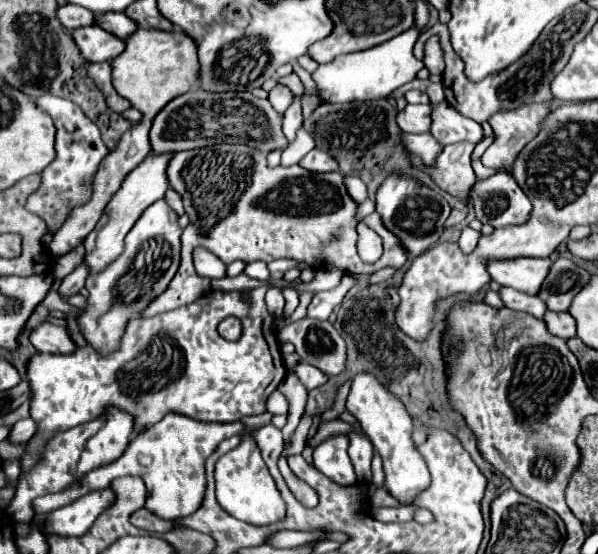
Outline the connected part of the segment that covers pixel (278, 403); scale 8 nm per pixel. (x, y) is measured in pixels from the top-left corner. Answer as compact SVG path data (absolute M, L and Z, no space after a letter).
M276 390L266 401L266 408L273 415L286 414L288 412L288 402L285 396L279 390Z

